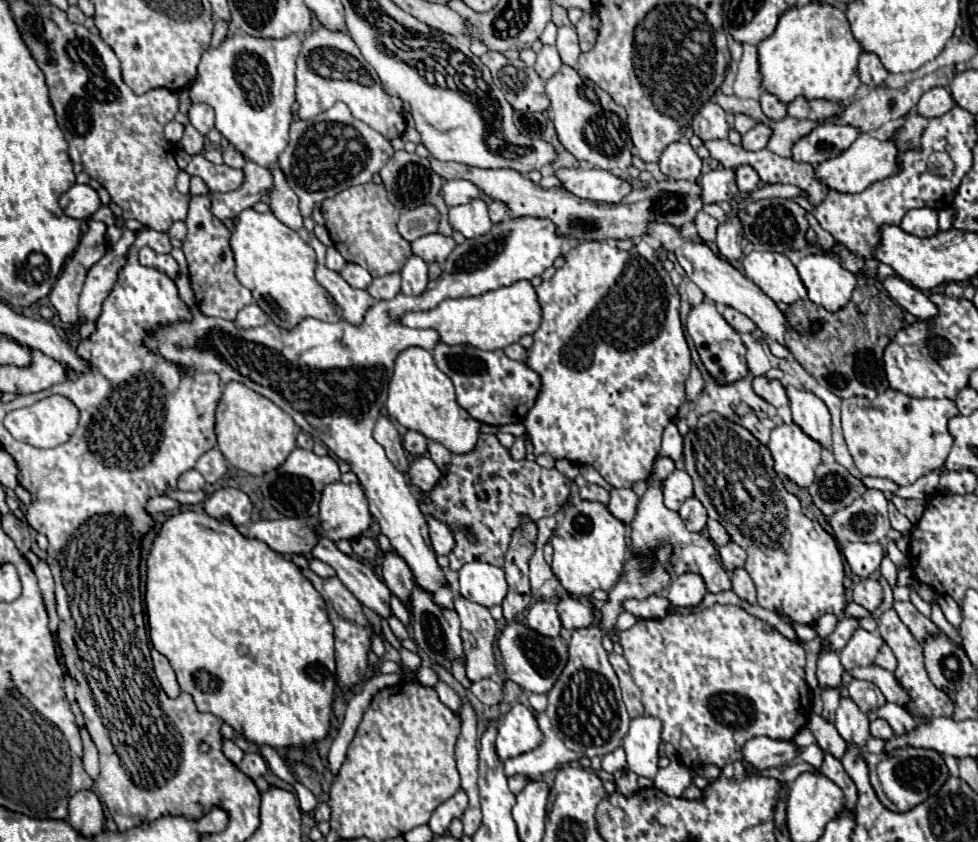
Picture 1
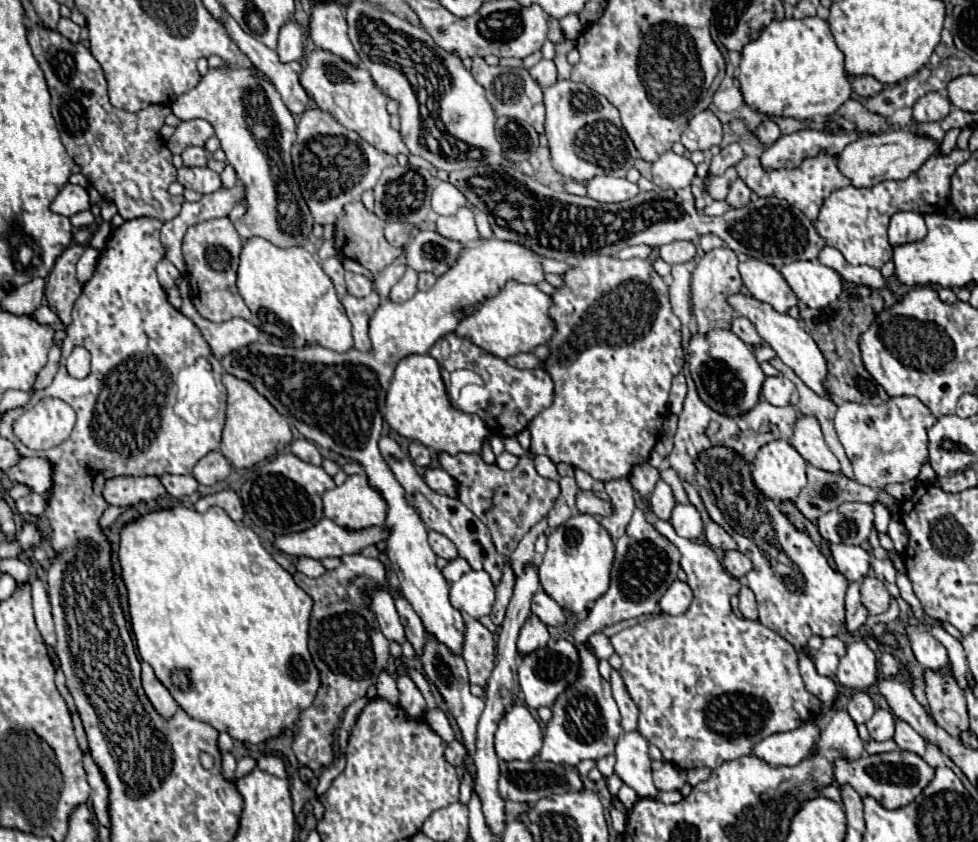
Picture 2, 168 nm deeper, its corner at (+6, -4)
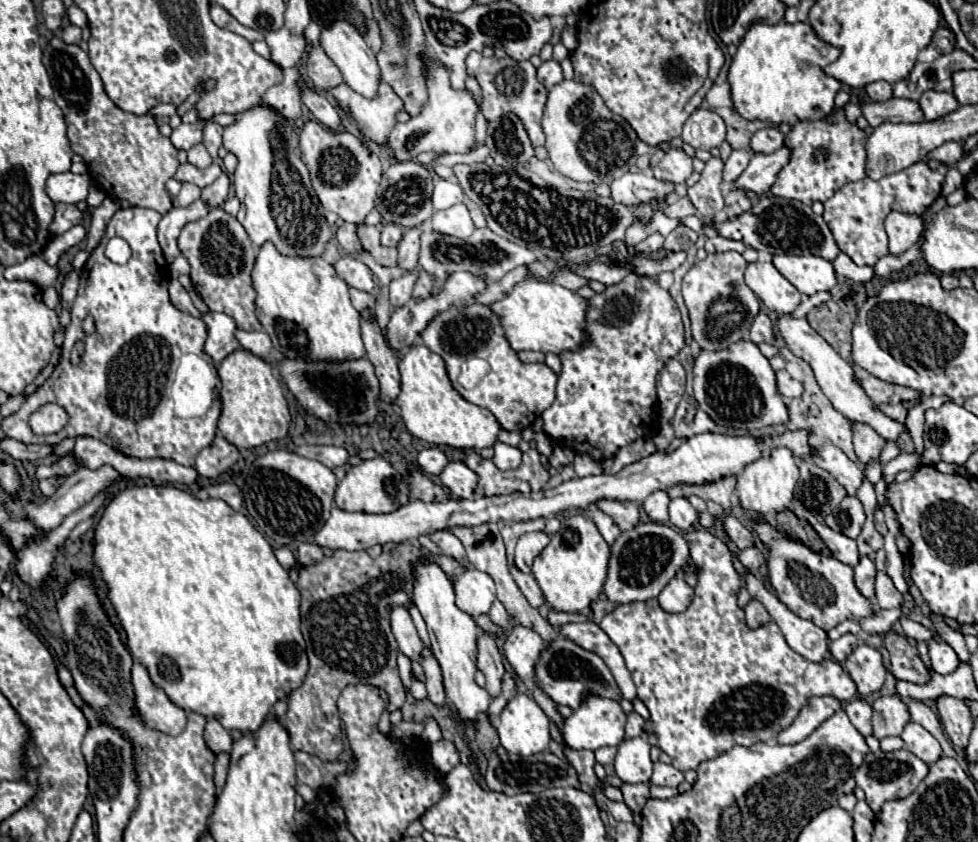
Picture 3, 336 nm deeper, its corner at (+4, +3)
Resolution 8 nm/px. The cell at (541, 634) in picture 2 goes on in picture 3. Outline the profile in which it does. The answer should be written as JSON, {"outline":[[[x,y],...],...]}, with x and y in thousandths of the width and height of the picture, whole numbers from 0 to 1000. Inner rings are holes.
{"outline":[[[527,742],[522,747],[522,752],[518,754],[514,764],[514,778],[529,806],[533,806],[535,811],[547,806],[545,797],[547,797],[547,787],[551,785],[555,768],[557,766],[547,749],[537,747],[533,742]]]}

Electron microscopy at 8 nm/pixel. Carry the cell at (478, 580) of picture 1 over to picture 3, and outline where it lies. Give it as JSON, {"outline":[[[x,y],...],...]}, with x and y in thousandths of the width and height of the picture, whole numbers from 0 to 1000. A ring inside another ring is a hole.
{"outline":[[[486,673],[475,676],[475,681],[465,690],[463,697],[467,721],[480,728],[484,735],[498,728],[502,723],[502,716],[506,714],[504,688]]]}

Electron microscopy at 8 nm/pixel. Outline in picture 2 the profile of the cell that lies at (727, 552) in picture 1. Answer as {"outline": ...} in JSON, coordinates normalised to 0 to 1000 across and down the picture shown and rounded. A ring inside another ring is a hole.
{"outline":[[[743,653],[739,658],[739,665],[737,665],[739,675],[749,684],[749,686],[760,686],[766,677],[768,677],[768,667],[762,658],[758,658],[756,653]]]}

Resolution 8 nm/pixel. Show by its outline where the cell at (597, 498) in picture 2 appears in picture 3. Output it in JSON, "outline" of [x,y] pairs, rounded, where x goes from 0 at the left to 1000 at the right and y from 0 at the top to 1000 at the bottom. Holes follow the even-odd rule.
{"outline":[[[615,593],[610,597],[610,602],[617,609],[621,609],[623,614],[627,614],[627,619],[633,624],[635,631],[643,631],[645,626],[649,626],[649,621],[653,621],[653,605],[647,597],[635,597],[635,595]]]}

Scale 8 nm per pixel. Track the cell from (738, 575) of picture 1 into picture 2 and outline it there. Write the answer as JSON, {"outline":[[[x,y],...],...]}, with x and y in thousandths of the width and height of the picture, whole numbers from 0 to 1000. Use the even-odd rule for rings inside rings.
{"outline":[[[760,694],[754,708],[756,708],[756,724],[758,724],[758,729],[764,736],[774,736],[774,715],[772,715],[772,708],[766,701],[766,696]]]}

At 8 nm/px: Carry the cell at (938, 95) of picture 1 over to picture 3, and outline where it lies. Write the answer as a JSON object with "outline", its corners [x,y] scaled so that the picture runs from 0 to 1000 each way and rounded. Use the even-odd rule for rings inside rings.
{"outline":[[[946,108],[940,118],[940,125],[946,134],[946,141],[954,144],[976,132],[981,127],[981,120],[976,118],[976,113],[966,110],[966,108]]]}

